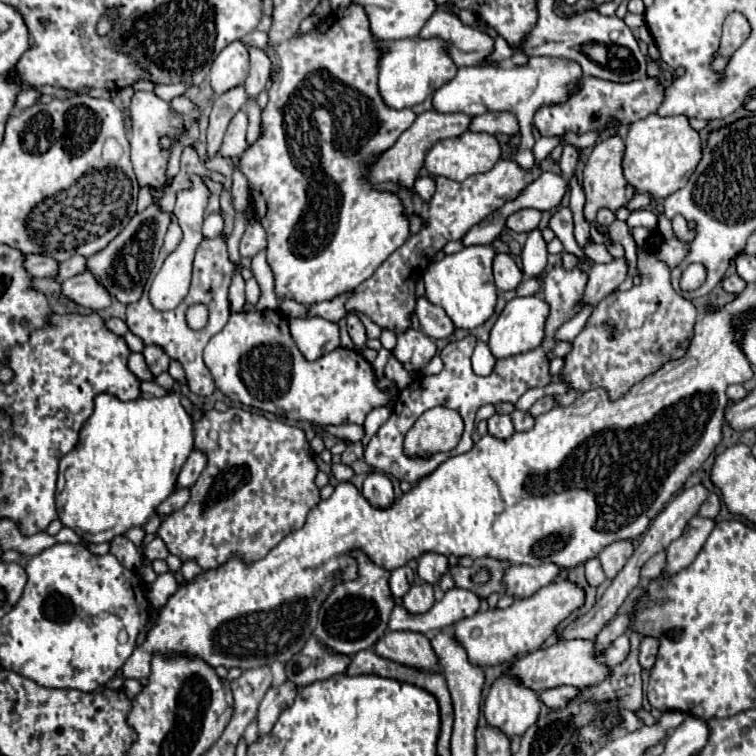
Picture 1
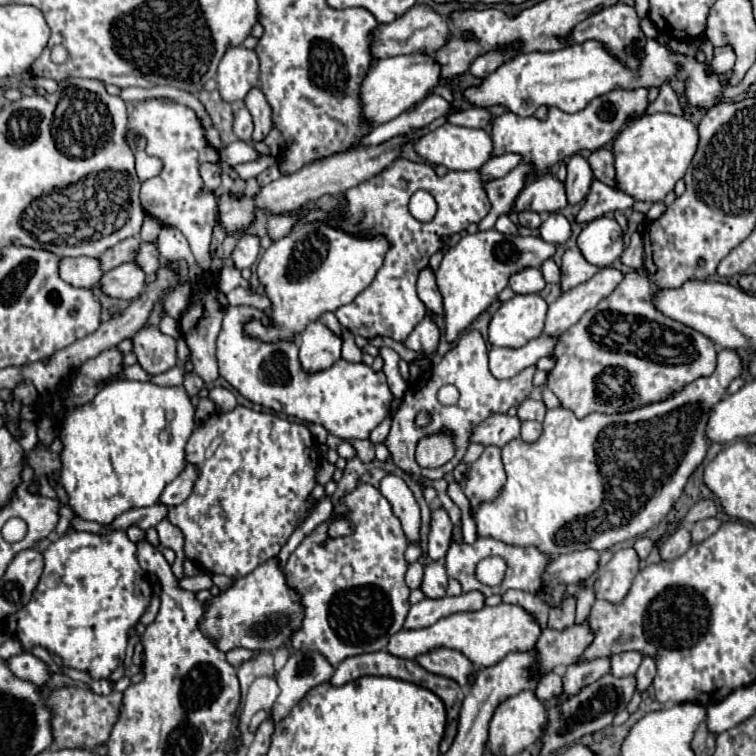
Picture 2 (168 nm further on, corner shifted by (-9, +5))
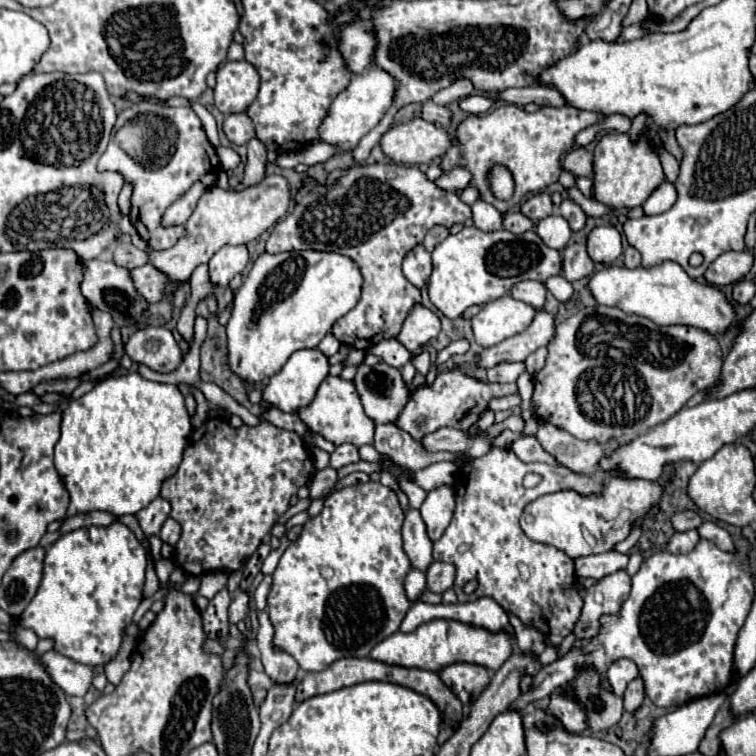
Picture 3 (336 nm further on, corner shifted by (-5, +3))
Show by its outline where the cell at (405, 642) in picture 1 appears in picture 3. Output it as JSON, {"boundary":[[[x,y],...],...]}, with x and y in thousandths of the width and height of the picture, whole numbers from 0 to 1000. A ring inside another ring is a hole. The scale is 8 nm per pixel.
{"boundary":[[[601,877],[585,885],[579,893],[595,911],[601,911],[601,919],[614,933],[632,925],[635,917],[648,903],[646,885],[638,880],[624,880],[624,877]]]}

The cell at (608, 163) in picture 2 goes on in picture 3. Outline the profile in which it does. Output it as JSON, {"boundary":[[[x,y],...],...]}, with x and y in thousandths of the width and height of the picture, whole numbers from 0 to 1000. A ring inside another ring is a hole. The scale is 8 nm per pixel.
{"boundary":[[[762,194],[757,197],[746,213],[743,213],[743,224],[754,226],[762,234],[783,234],[786,224],[783,224],[783,202],[775,200],[772,194]]]}

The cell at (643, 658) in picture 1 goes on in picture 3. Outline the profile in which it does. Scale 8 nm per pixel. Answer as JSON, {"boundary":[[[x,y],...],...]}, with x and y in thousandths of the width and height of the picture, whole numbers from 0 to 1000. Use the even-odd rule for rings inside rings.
{"boundary":[[[844,896],[831,906],[831,911],[825,917],[825,940],[831,940],[831,943],[841,940],[849,933],[849,925],[852,925],[852,903]]]}

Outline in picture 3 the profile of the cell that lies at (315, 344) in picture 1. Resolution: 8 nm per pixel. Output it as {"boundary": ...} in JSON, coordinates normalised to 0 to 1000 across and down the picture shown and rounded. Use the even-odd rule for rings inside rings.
{"boundary":[[[421,462],[392,464],[378,478],[378,483],[373,485],[373,491],[368,496],[362,496],[362,499],[354,501],[354,507],[347,515],[347,528],[354,536],[360,536],[360,538],[365,538],[365,541],[370,541],[376,546],[394,546],[397,541],[402,541],[402,538],[407,538],[413,533],[413,528],[415,528],[423,507],[434,496],[434,488],[437,488],[434,475]]]}

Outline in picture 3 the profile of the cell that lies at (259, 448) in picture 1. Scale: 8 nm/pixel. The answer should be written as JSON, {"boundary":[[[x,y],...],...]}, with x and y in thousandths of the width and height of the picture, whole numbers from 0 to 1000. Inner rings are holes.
{"boundary":[[[302,554],[270,557],[262,567],[257,567],[233,626],[222,631],[212,647],[212,657],[217,657],[228,671],[225,684],[235,687],[241,694],[241,710],[230,721],[230,745],[259,763],[280,755],[317,753],[317,747],[357,705],[365,687],[384,671],[384,660],[392,649],[410,636],[413,626],[413,604],[399,578],[389,570],[368,567],[354,557],[347,557],[341,565],[320,562],[317,567],[310,567]]]}

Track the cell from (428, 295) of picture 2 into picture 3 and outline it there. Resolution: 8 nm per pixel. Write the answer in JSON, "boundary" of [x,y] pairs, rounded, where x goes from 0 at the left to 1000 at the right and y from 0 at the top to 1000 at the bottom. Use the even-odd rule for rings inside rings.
{"boundary":[[[553,321],[545,332],[537,335],[534,348],[532,348],[532,358],[537,364],[537,369],[550,377],[550,380],[561,380],[566,366],[569,366],[569,335],[561,329],[558,321]]]}

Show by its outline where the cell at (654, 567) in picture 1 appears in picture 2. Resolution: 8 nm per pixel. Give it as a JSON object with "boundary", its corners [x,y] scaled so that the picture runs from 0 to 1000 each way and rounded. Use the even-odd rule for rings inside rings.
{"boundary":[[[902,694],[897,702],[892,702],[881,718],[873,724],[873,739],[876,742],[892,742],[894,737],[899,737],[902,731],[907,731],[907,726],[913,724],[913,702],[907,694]]]}

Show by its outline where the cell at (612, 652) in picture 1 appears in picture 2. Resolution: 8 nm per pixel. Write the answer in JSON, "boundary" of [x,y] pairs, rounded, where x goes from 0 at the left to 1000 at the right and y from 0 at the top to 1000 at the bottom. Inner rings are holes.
{"boundary":[[[823,861],[810,866],[810,893],[815,896],[828,896],[828,893],[839,893],[841,885],[847,882],[849,874],[849,864],[847,861]]]}

